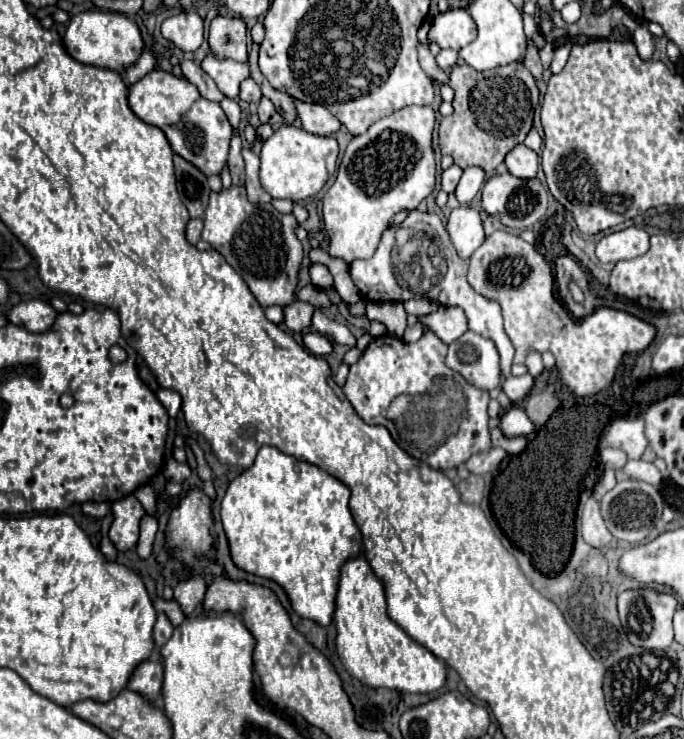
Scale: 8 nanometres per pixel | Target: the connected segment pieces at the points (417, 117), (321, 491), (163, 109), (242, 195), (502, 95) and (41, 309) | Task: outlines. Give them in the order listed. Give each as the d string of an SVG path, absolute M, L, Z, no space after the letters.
M406 106L404 110L374 122L366 134L352 138L342 156L336 182L322 198L324 226L330 236L330 256L342 258L348 264L356 258L372 258L382 232L390 226L392 216L402 210L414 210L426 196L432 194L436 186L436 160L432 150L434 122L436 116L432 106Z
M262 446L256 462L244 474L236 476L226 490L220 506L224 534L228 538L232 562L254 576L276 582L288 594L292 610L300 618L314 620L326 628L332 624L340 568L344 562L362 554L362 534L356 526L350 506L350 488L322 468L282 454L278 448Z
M152 70L136 84L130 84L128 90L128 102L132 112L140 120L158 126L166 134L172 150L178 156L182 156L186 162L192 162L206 176L222 172L228 160L232 126L220 104L202 98L196 86L190 84L186 78L178 78L162 70Z
M232 186L222 192L212 192L204 214L202 240L206 240L216 252L220 252L226 262L246 280L248 288L256 296L262 308L268 306L290 306L296 302L298 270L304 260L304 250L296 238L298 220L288 214L280 214L272 204L258 206L246 200L246 190Z
M514 62L494 70L478 72L468 64L452 68L450 86L454 88L454 114L440 122L440 150L450 154L460 168L478 166L484 172L494 172L508 150L522 144L532 126L532 96L538 96L536 82L524 64Z
M42 300L20 302L20 304L12 306L8 312L8 320L14 326L20 326L32 334L42 334L42 332L50 330L56 322L56 316L58 316L58 312Z

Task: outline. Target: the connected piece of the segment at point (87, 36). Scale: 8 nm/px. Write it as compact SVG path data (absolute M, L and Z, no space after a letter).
M86 10L76 14L70 20L62 42L68 54L72 54L72 58L76 58L78 62L110 68L116 72L122 72L124 68L134 64L144 50L144 42L138 26L132 20L128 20L124 14L104 12L104 10Z

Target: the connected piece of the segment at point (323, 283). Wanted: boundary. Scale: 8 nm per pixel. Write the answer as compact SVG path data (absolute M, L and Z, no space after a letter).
M312 264L312 268L310 268L310 278L312 278L312 284L318 286L318 288L332 288L332 286L334 286L332 274L330 274L328 268L322 266L322 264Z

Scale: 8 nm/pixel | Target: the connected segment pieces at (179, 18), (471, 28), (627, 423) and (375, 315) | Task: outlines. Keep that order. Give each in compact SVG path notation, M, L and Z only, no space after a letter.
M180 12L164 20L162 36L182 52L194 52L204 42L204 20L198 12Z
M448 10L436 16L428 42L434 40L440 44L440 48L452 48L460 50L468 46L476 38L476 22L472 22L472 16L466 10Z
M616 418L602 434L606 446L620 448L628 454L628 458L642 458L648 440L644 436L644 420L636 418Z
M366 302L366 318L382 322L388 332L398 338L407 327L407 313L402 302Z

